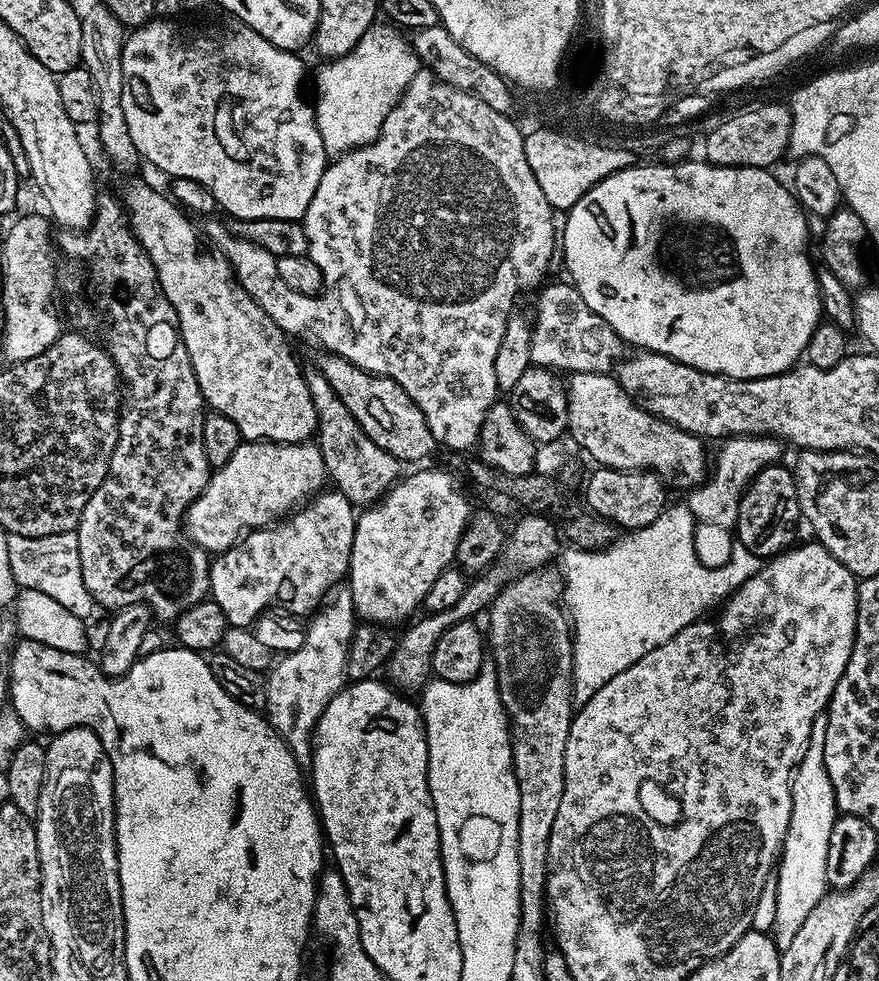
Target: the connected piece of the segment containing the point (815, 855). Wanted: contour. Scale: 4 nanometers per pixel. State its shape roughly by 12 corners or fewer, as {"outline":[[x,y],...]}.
{"outline":[[827,713],[791,784],[772,937],[783,951],[828,891],[838,815]]}

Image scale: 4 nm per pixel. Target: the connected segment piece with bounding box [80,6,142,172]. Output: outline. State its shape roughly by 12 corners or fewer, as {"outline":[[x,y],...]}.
{"outline":[[83,13],[80,64],[98,90],[100,144],[124,172],[142,164],[122,111],[125,25]]}

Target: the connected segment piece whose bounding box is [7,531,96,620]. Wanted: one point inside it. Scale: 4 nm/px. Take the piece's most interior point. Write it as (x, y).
(51, 564)

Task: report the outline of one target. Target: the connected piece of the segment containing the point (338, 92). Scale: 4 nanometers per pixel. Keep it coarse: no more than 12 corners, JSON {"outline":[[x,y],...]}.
{"outline":[[377,22],[317,74],[329,157],[374,142],[416,51]]}

